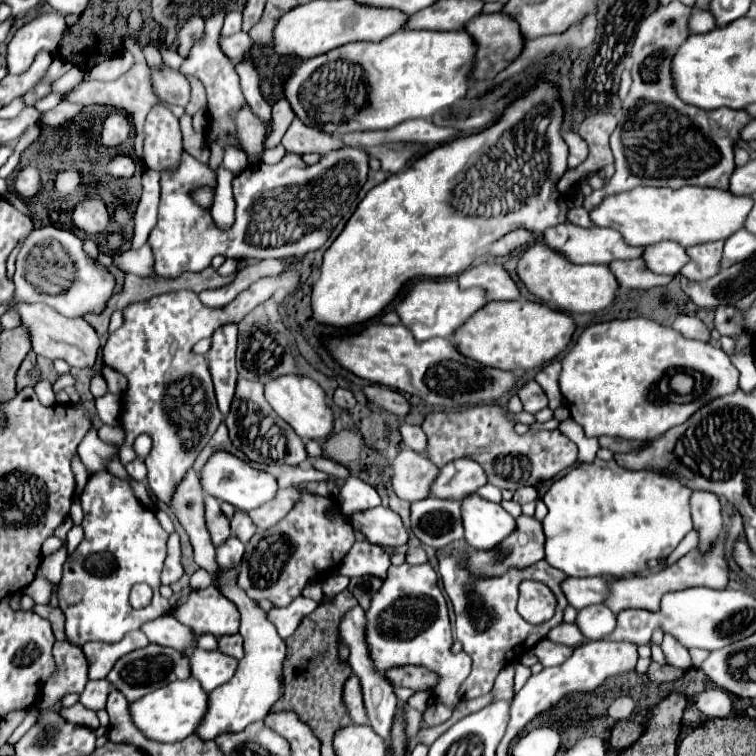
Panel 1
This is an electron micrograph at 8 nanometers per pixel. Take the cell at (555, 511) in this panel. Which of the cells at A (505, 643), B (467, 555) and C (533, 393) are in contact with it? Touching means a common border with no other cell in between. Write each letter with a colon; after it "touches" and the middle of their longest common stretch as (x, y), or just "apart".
A: touches (554, 567)
B: touches (543, 539)
C: apart

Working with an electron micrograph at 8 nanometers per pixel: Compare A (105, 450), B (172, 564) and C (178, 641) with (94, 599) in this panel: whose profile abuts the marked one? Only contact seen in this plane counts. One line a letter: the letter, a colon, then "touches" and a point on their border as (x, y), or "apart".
A: touches (99, 472)
B: touches (164, 560)
C: touches (153, 618)

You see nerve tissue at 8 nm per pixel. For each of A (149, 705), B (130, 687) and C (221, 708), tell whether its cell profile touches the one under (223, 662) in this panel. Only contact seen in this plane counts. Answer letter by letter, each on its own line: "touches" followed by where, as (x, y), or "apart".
A: touches (199, 684)
B: touches (189, 665)
C: touches (226, 681)

